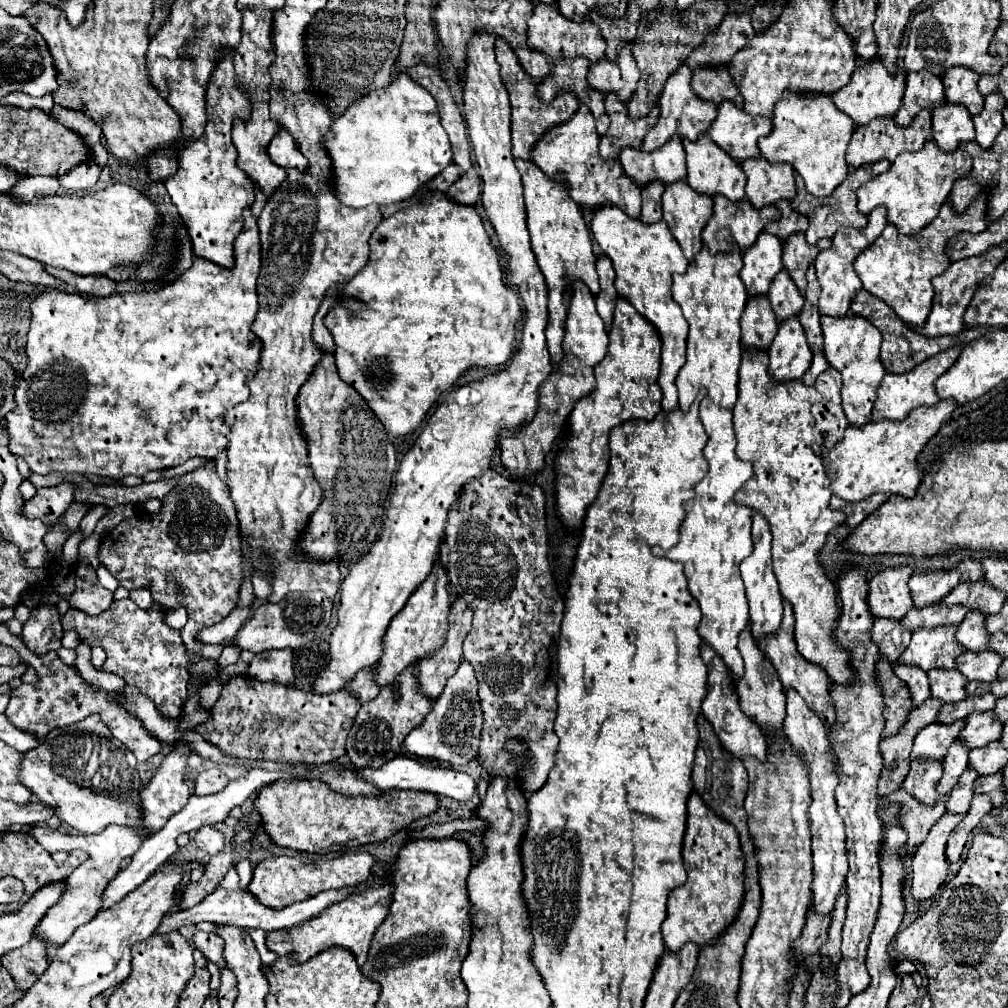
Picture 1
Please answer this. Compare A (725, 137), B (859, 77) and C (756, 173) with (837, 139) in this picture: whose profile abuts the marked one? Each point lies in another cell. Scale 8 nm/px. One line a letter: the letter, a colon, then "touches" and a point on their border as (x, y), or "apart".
A: touches (764, 136)
B: touches (842, 112)
C: touches (778, 163)

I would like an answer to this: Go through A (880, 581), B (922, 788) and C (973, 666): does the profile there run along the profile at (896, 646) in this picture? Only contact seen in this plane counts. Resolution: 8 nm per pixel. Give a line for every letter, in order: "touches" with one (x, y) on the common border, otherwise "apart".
A: touches (888, 618)
B: apart
C: apart

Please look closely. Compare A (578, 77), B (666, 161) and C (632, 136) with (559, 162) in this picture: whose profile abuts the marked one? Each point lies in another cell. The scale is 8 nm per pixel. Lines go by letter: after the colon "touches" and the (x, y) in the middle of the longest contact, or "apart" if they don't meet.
A: touches (593, 118)
B: touches (627, 175)
C: touches (601, 155)

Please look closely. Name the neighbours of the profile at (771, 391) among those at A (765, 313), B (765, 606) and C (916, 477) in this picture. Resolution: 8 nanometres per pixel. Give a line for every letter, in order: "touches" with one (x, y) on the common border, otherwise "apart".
A: touches (756, 348)
B: touches (771, 551)
C: touches (829, 479)

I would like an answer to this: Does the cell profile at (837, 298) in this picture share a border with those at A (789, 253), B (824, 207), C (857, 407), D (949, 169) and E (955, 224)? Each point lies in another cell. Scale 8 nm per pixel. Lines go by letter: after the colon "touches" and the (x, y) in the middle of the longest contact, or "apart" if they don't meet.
A: touches (822, 250)
B: touches (852, 227)
C: touches (835, 316)
D: touches (884, 213)
E: touches (861, 252)

